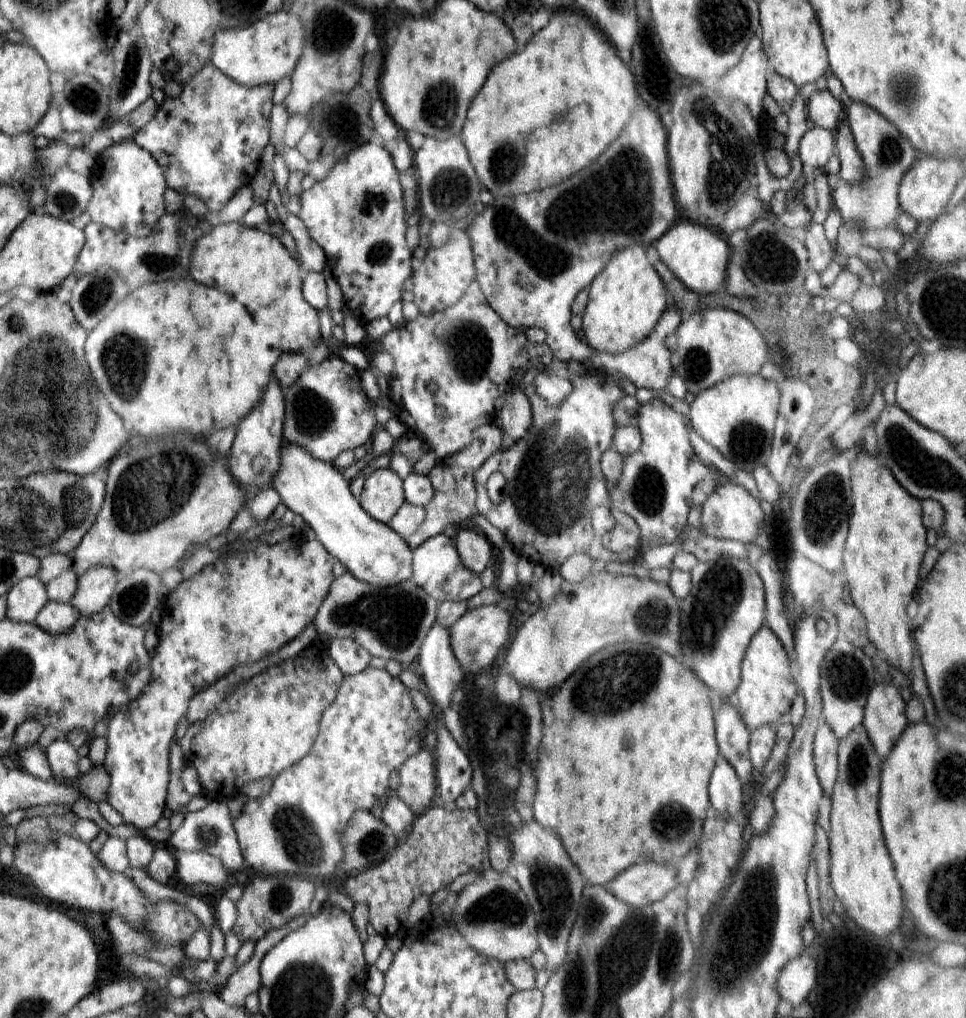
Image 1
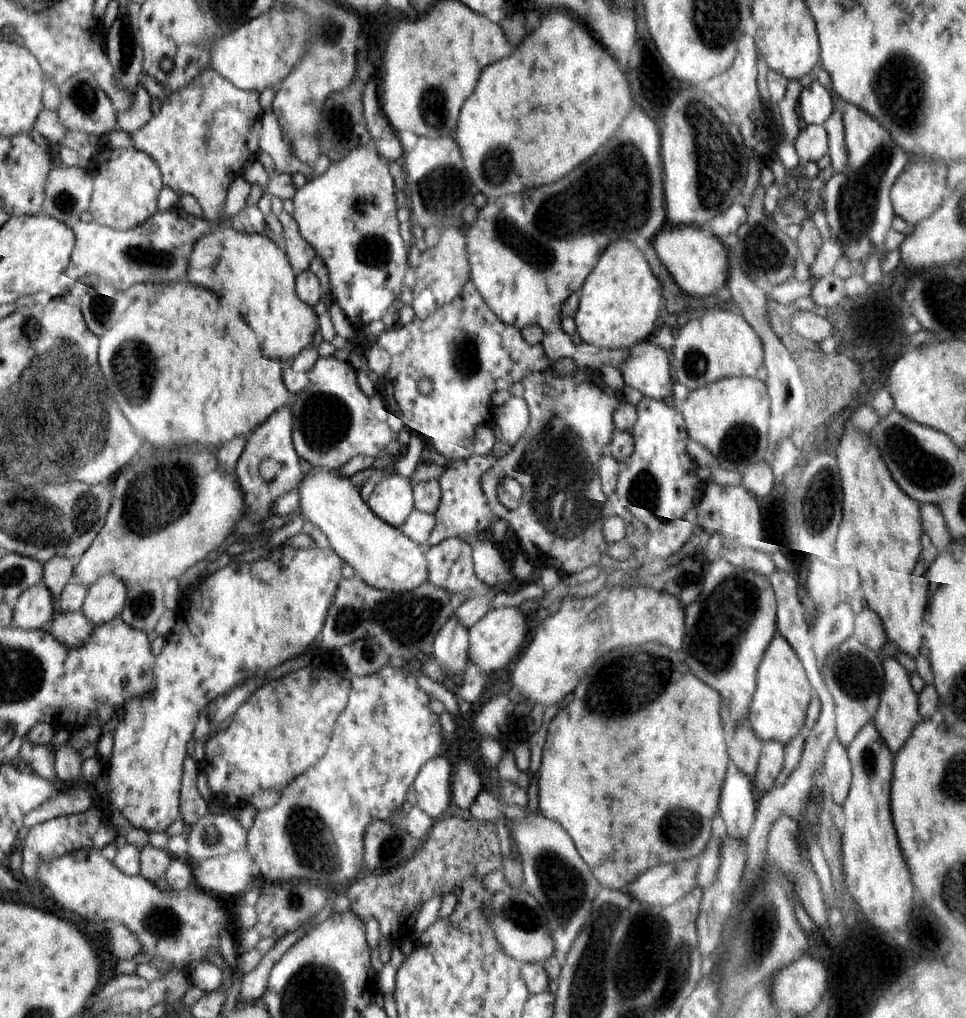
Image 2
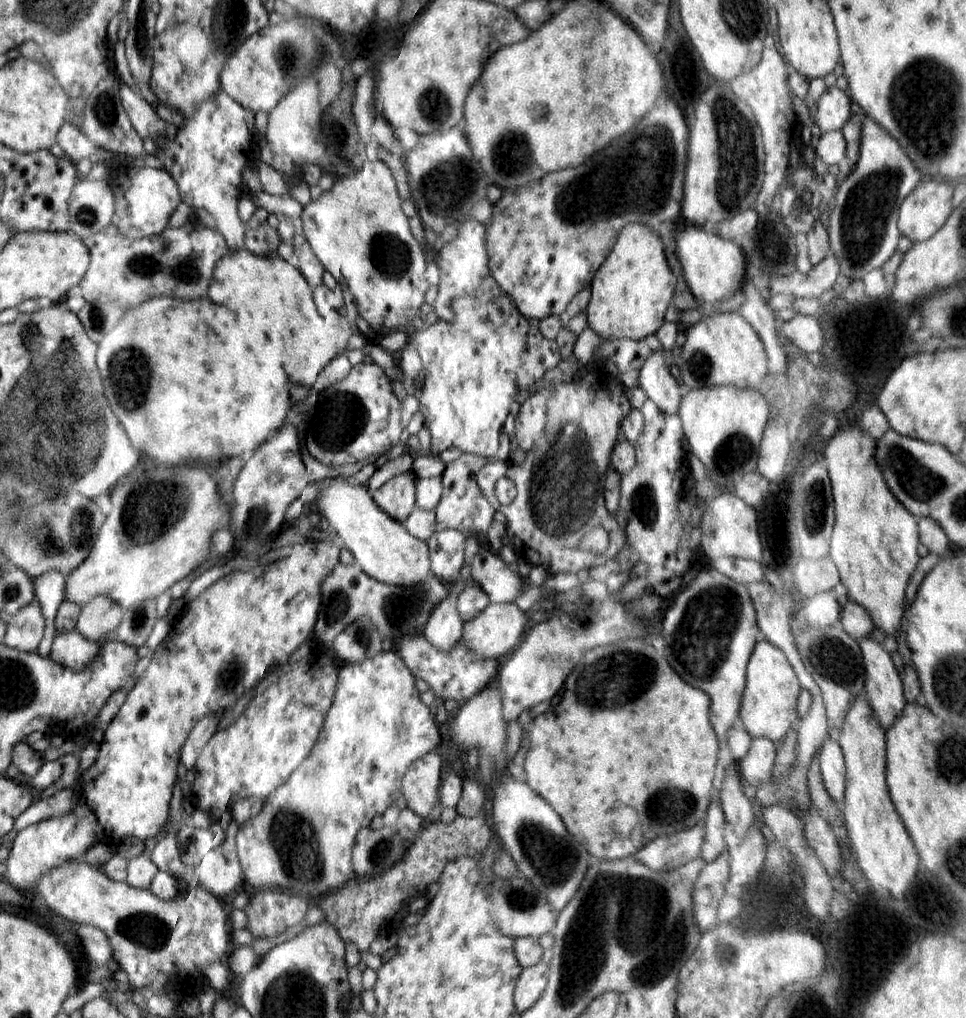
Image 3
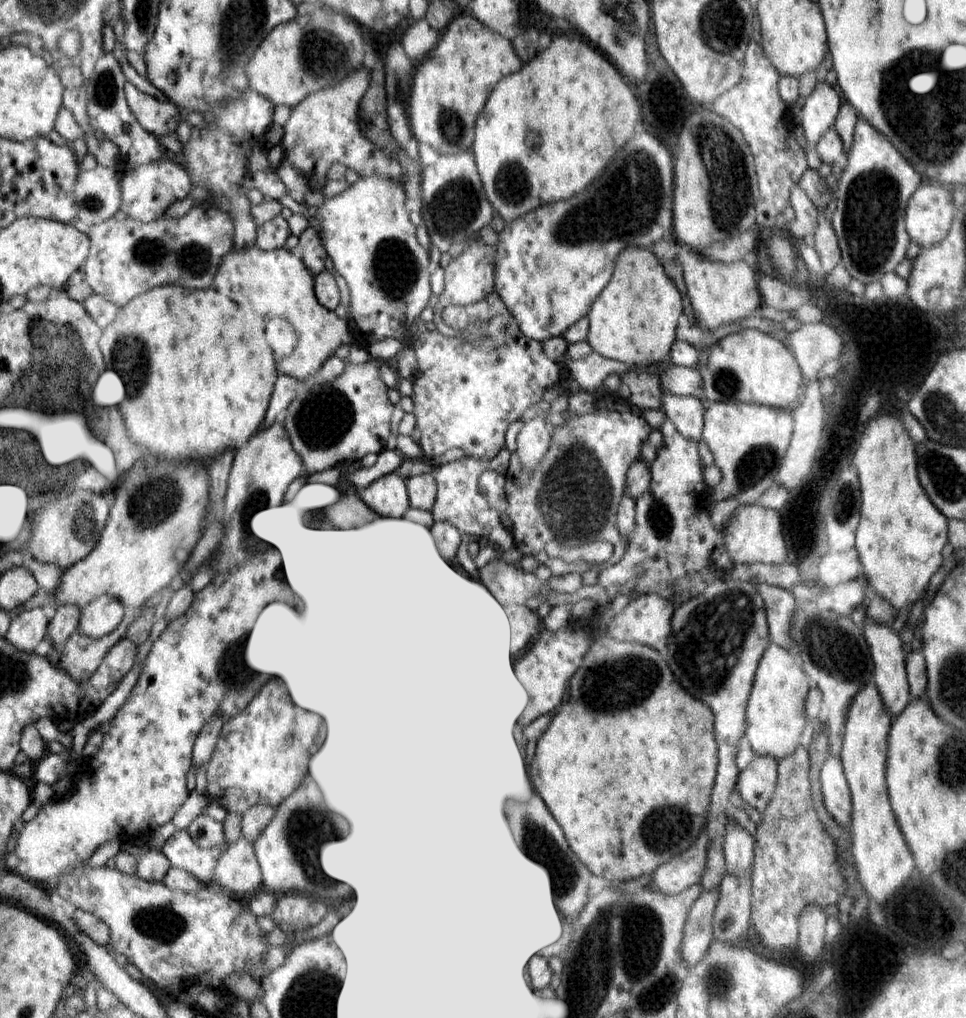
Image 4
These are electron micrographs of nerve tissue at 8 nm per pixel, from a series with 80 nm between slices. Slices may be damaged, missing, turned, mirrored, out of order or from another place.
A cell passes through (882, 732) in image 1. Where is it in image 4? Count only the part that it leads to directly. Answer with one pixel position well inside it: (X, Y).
(890, 676)

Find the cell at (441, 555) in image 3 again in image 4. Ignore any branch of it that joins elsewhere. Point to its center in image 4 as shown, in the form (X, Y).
(444, 538)

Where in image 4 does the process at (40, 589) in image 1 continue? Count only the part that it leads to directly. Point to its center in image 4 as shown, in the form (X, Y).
(29, 626)

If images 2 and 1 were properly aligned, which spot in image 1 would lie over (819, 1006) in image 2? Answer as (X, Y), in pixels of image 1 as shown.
(810, 1003)

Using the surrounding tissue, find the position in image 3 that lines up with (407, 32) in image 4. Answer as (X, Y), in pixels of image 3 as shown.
(379, 35)

